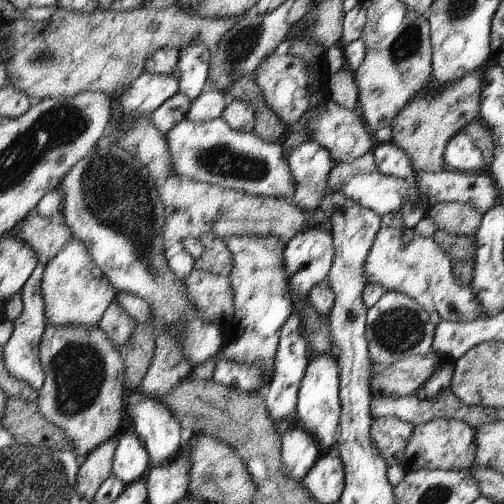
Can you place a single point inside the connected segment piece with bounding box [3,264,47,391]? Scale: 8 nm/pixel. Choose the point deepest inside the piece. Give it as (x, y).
(21, 353)

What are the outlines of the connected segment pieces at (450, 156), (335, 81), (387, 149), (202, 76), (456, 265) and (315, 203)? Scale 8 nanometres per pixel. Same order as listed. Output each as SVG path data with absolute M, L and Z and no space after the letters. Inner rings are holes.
M464 130L458 132L444 152L444 160L449 170L474 172L486 168L483 153Z
M346 66L340 68L336 74L329 74L327 83L327 95L330 96L331 100L348 110L359 111L359 91L352 71Z
M390 141L377 143L372 152L378 168L377 174L390 178L410 178L415 172L408 156Z
M192 42L179 50L178 93L196 100L207 89L208 68L210 66L209 47L202 42Z
M437 230L433 236L436 244L450 258L453 276L459 284L471 285L473 280L474 258L476 256L475 236L455 236Z
M314 141L302 142L286 158L296 180L296 192L290 200L306 212L320 209L334 164L328 149Z

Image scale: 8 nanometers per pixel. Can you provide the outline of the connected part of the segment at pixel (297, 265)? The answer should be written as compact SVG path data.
M308 226L300 234L296 234L283 253L286 257L287 276L292 278L292 295L295 296L298 292L306 298L312 286L327 279L334 262L334 254L331 233Z

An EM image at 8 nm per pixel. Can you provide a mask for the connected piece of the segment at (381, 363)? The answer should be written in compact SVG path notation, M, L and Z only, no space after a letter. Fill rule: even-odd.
M388 291L372 308L367 309L365 338L368 342L369 359L374 367L387 368L412 354L428 354L432 350L432 336L434 336L434 324L430 324L428 312L407 294Z

